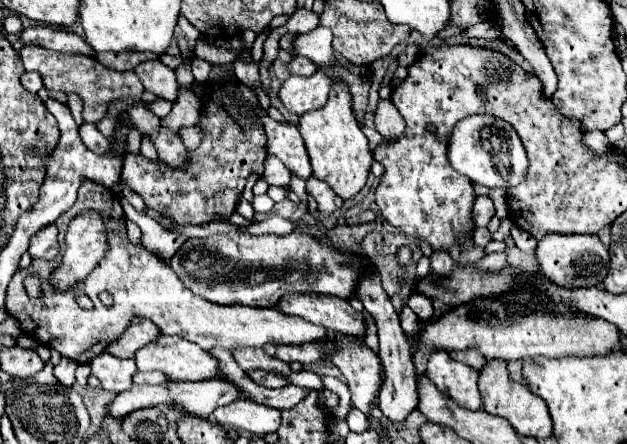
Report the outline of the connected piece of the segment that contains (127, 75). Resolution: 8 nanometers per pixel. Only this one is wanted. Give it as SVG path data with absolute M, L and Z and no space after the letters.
M23 46L21 48L21 60L27 72L39 72L43 78L45 88L51 90L63 90L63 92L75 92L83 98L83 121L97 124L107 114L106 110L111 100L123 98L123 96L139 96L143 94L143 84L137 78L135 72L115 72L99 64L91 56L83 54L69 54L69 52L55 52L41 46Z

